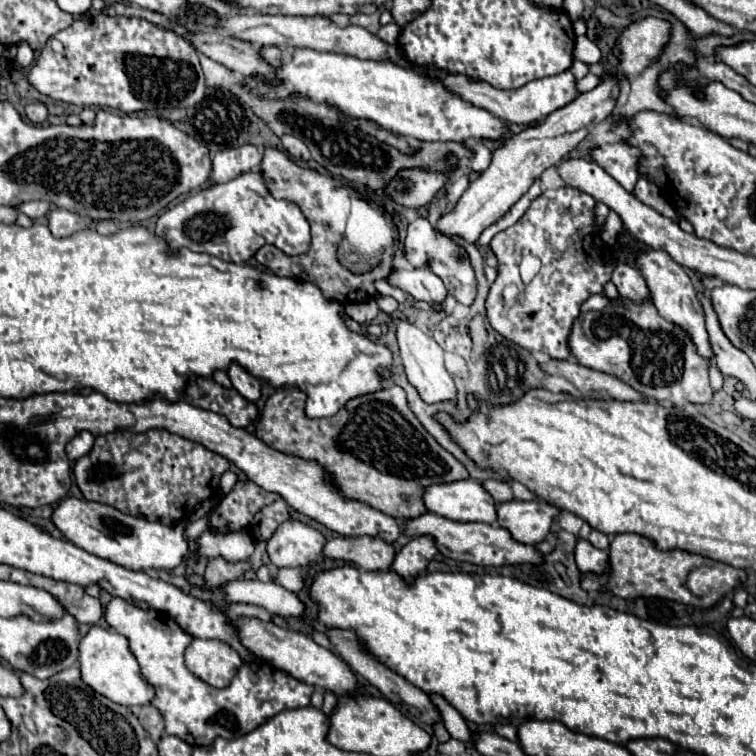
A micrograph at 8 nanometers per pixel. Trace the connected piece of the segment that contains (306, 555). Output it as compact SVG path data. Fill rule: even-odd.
M302 521L282 523L268 541L268 555L274 567L306 567L320 557L324 535Z

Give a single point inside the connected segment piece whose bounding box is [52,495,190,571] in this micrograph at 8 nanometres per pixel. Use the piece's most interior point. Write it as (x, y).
(128, 541)

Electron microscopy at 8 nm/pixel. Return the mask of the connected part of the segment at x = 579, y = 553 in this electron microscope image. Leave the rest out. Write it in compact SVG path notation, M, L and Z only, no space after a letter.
M578 539L574 553L576 553L576 565L582 573L588 573L588 571L602 573L608 569L608 551L596 549L586 539Z

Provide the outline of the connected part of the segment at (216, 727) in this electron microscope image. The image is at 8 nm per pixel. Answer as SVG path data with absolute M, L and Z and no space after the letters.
M112 597L104 617L114 631L128 637L130 651L136 655L142 675L156 689L152 705L162 713L166 733L184 739L192 747L208 745L216 737L236 739L280 711L310 705L310 695L314 693L312 685L298 681L262 661L246 661L238 669L232 683L224 689L204 683L184 665L184 651L194 637L186 633L168 613L154 609L144 611L120 597Z

